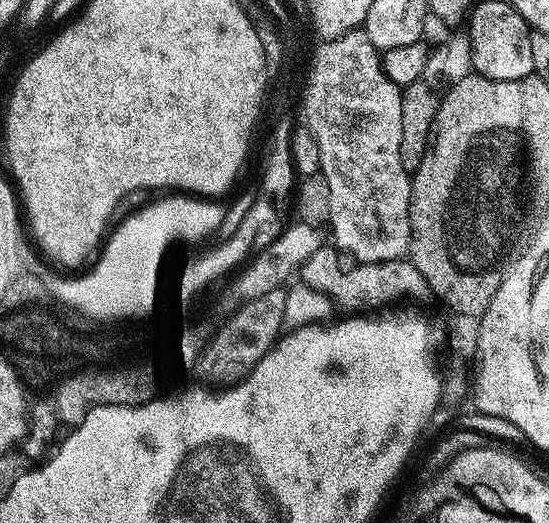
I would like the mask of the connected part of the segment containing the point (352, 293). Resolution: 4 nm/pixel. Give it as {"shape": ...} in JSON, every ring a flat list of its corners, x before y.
{"shape":[[323,243,302,264,300,270,301,284,308,287,316,287,316,291,324,291,330,300,342,305,346,311,364,311,368,305,378,305,384,301,392,301,396,297,402,297,405,293,414,293,423,288,424,282,420,271,409,261,385,261,384,263,372,263,364,265,355,264,355,269,342,269,343,254,333,244]]}

